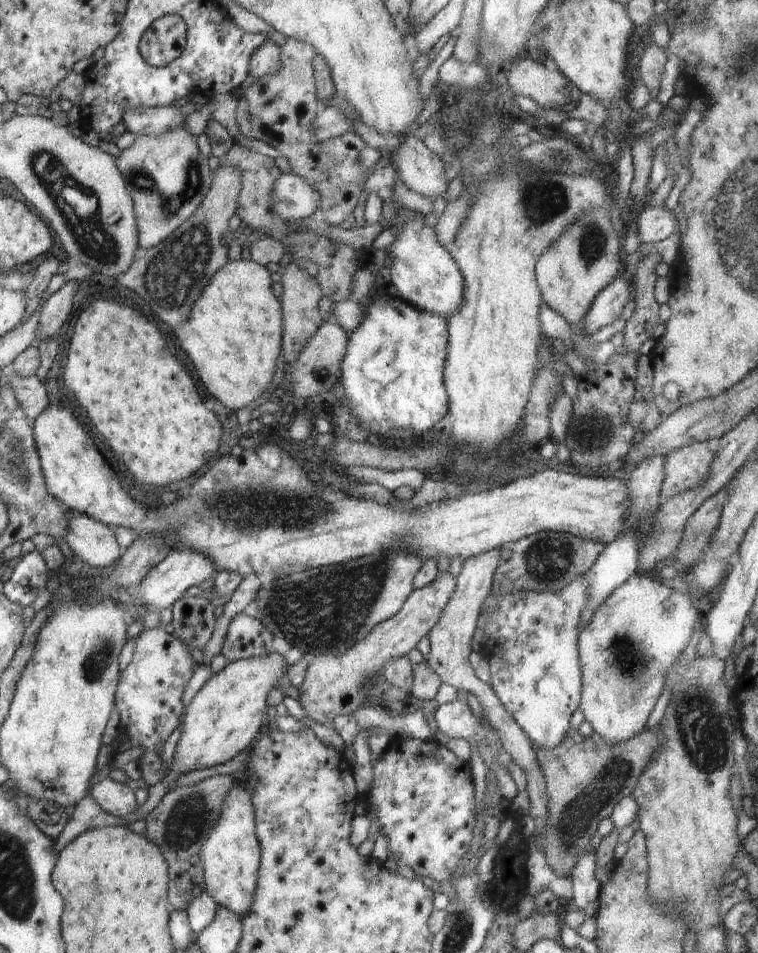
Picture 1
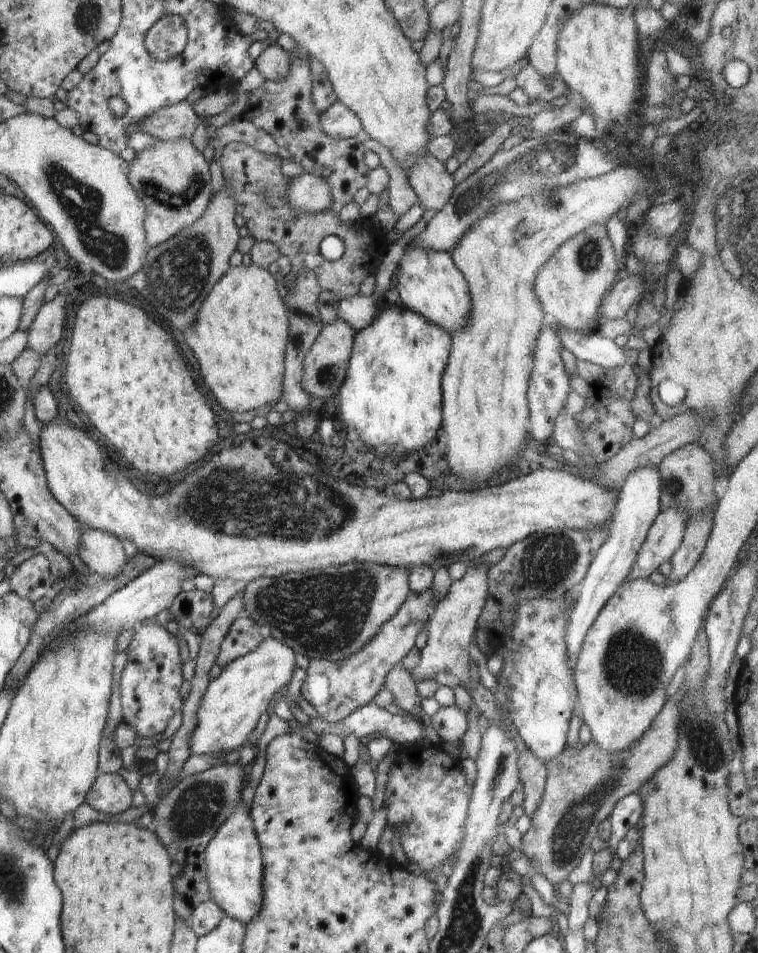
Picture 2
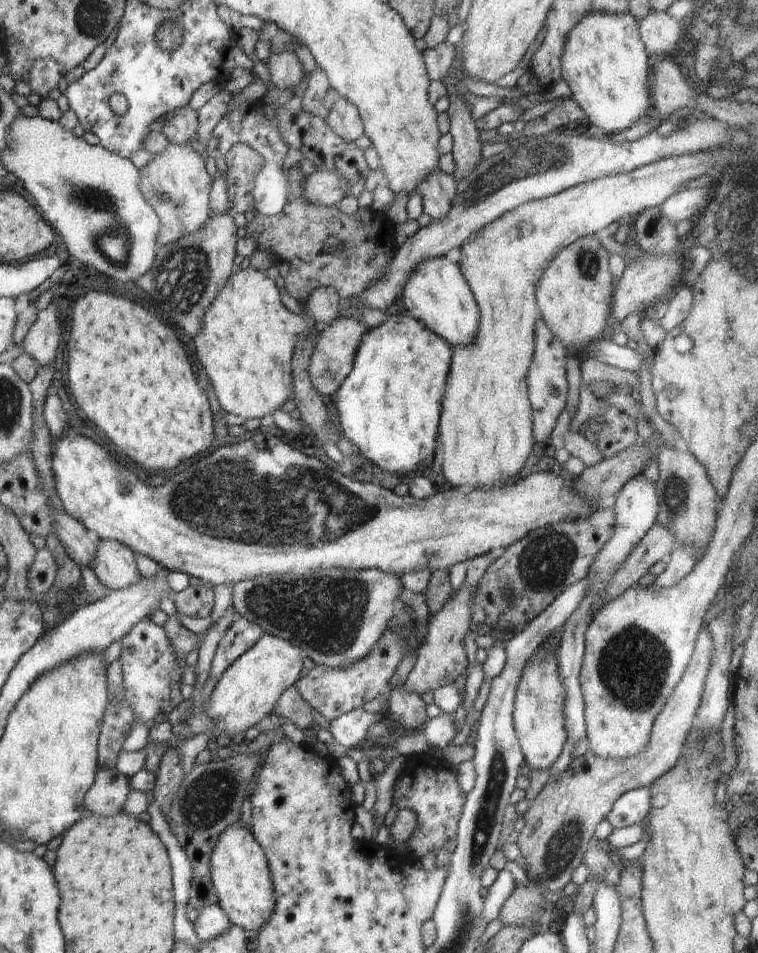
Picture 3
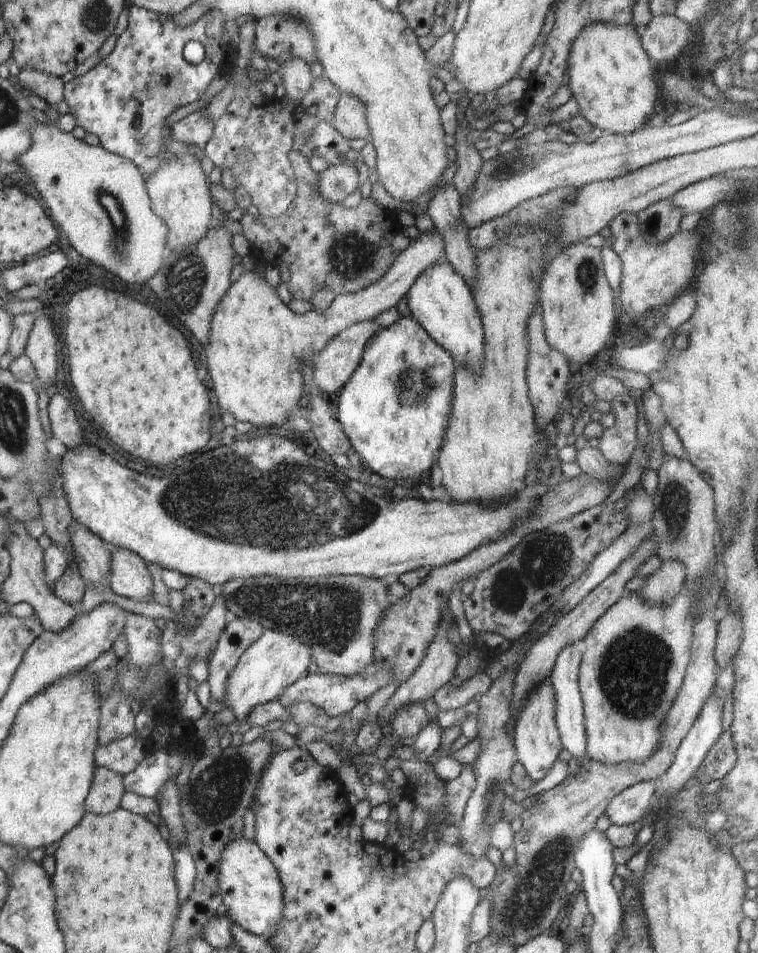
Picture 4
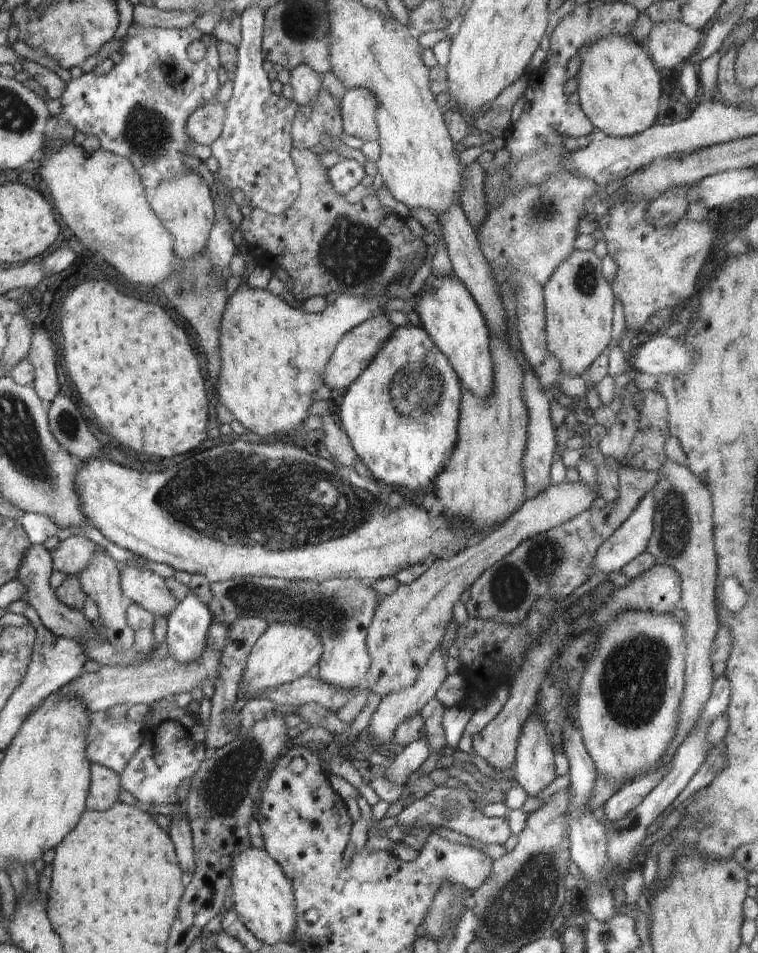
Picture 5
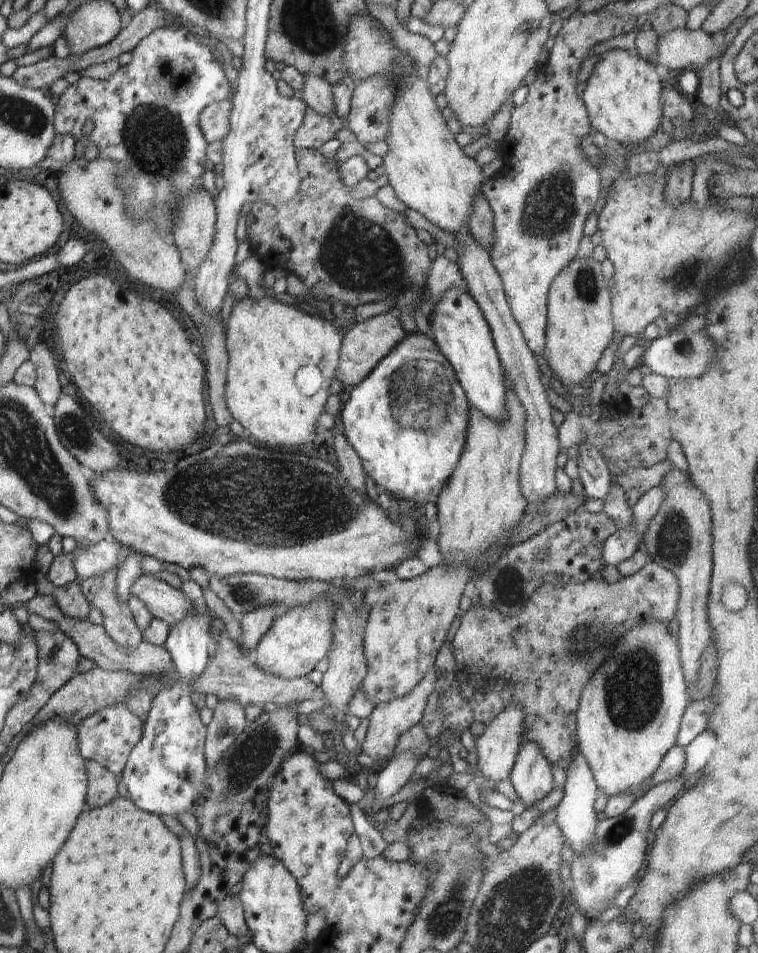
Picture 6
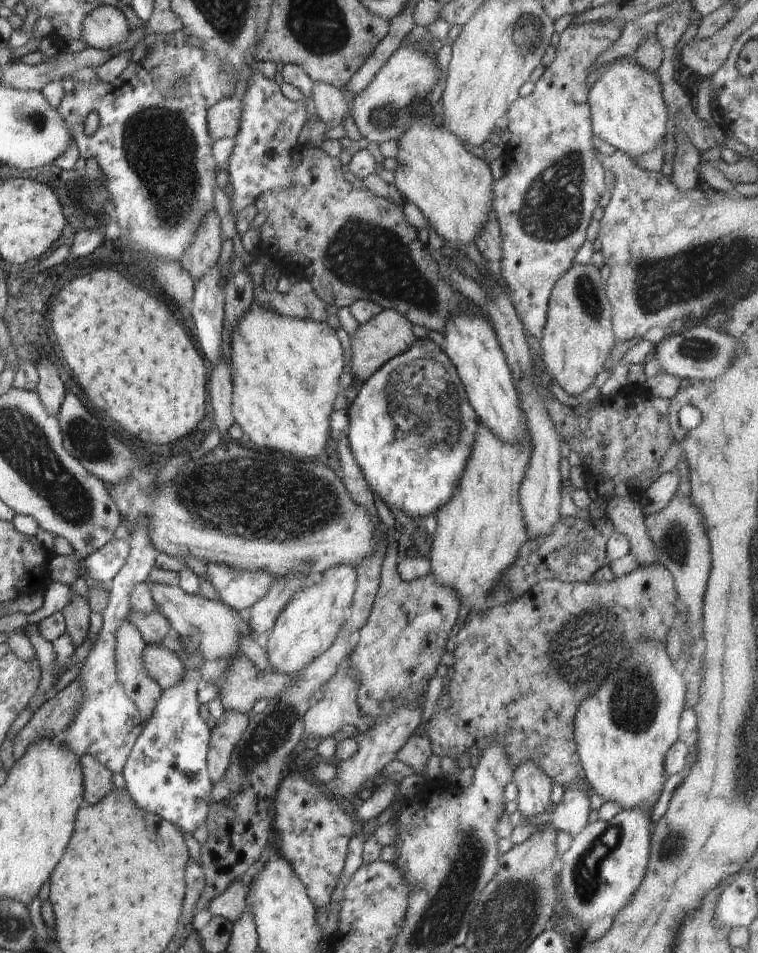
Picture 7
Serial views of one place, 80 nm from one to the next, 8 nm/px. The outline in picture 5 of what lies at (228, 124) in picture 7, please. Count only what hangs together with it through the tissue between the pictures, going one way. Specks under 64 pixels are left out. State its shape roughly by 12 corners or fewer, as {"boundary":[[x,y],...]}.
{"boundary":[[225,104],[194,110],[186,132],[196,144],[218,140],[226,116]]}

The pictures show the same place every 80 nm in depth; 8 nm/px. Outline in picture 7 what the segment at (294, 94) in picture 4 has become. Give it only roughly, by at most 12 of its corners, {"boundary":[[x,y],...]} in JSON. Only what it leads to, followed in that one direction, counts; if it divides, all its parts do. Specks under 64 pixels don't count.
{"boundary":[[313,81],[318,120],[344,126],[351,102],[339,88]]}

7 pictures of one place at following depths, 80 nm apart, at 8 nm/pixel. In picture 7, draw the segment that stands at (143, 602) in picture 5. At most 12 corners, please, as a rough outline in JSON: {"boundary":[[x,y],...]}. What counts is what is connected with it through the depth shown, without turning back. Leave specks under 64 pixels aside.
{"boundary":[[148,583],[158,613],[206,660],[240,653],[247,622],[220,601]]}

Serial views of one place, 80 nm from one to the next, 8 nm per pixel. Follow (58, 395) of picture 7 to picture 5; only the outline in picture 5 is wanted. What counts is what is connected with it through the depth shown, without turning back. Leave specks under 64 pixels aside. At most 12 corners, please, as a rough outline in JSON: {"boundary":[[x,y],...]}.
{"boundary":[[33,332],[27,360],[32,386],[47,405],[60,391],[54,346]]}

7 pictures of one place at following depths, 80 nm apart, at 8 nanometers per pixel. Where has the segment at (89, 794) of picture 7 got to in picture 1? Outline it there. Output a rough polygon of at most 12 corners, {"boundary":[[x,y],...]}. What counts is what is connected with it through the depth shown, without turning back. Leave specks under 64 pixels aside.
{"boundary":[[110,778],[89,790],[92,798],[115,817],[134,813],[134,792]]}

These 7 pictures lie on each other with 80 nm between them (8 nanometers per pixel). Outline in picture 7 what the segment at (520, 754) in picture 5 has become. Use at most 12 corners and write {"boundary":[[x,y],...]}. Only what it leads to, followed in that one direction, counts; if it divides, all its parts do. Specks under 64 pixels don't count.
{"boundary":[[533,761],[513,771],[524,822],[546,812],[553,781]]}

